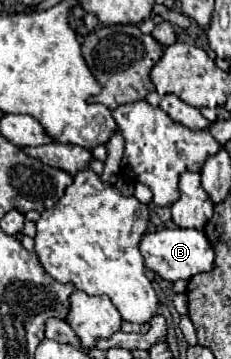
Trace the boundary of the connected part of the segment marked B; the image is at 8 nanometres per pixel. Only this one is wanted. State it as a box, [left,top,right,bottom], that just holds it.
[141,229,215,281]

